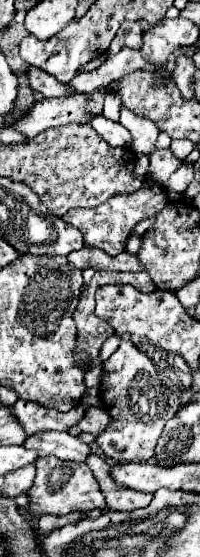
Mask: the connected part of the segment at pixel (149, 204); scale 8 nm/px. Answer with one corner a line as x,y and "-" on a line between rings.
143,185
139,191
135,193
123,193
123,195
115,195
109,201
105,201
99,207
93,209
71,209
71,213
63,215
63,221
77,227
83,237
85,237
85,245
87,247
99,247
103,249
107,255
119,255
121,251
125,251
125,243
133,233
133,227
143,221
143,219
153,219
155,213
159,213
159,209
163,209
167,205
167,195
161,189
161,185

